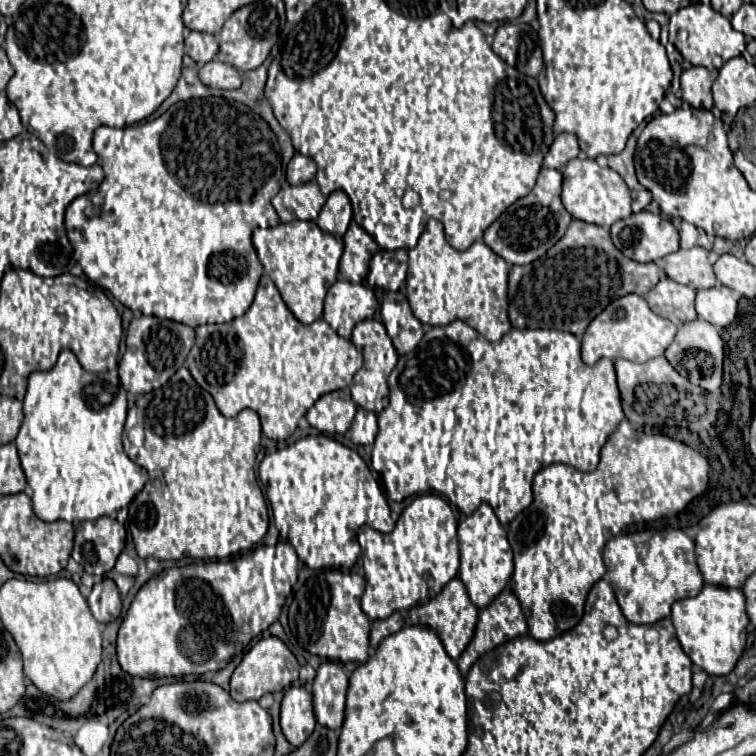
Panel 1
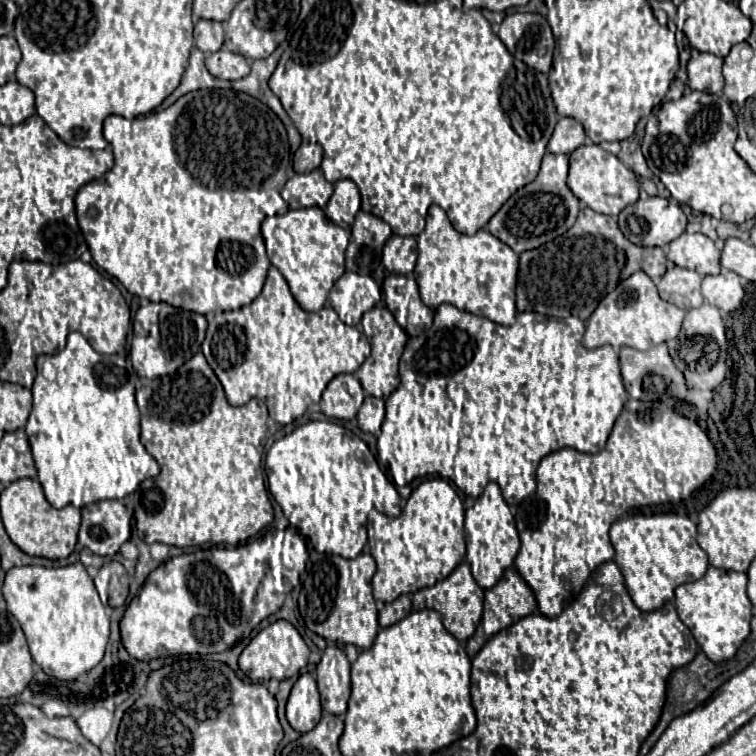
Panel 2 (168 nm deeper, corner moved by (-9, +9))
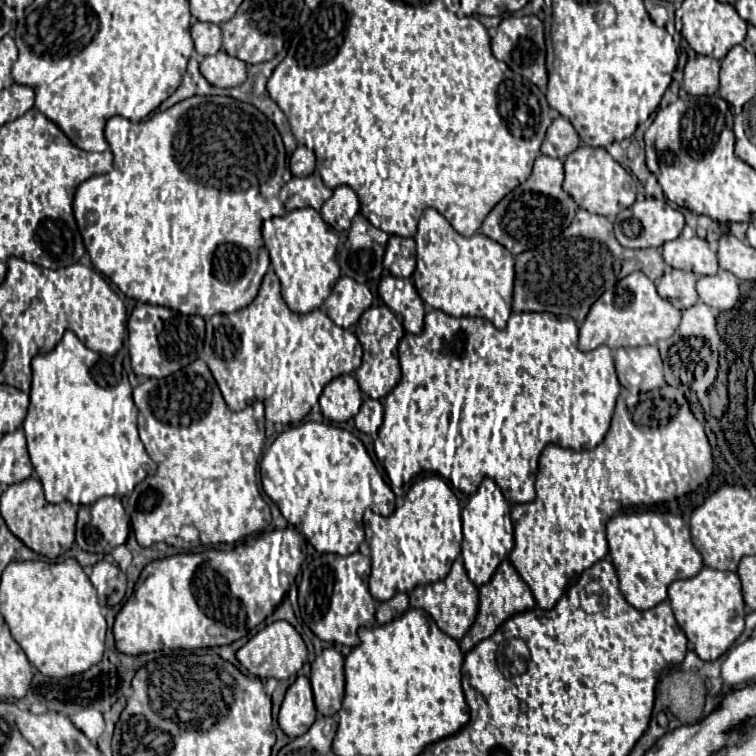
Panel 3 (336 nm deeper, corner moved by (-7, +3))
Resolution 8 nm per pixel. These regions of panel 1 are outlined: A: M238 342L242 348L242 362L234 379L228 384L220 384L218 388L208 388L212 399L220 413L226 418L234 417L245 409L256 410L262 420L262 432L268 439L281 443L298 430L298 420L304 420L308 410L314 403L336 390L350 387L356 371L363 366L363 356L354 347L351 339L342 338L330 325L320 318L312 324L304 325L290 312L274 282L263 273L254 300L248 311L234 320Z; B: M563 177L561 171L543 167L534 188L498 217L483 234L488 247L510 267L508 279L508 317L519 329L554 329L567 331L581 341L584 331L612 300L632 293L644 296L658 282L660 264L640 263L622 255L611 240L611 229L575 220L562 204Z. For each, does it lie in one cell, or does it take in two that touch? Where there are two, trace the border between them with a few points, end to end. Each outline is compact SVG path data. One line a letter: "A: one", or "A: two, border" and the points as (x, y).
A: one
B: two, border (572, 218), (561, 238), (542, 256), (530, 263), (515, 264), (510, 267)

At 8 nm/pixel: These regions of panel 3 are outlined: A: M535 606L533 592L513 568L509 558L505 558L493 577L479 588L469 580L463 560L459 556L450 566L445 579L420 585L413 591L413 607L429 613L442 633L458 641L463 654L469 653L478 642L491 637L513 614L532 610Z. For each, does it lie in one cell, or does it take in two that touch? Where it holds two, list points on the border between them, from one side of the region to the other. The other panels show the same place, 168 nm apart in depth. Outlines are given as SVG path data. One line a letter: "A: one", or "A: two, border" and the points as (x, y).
A: two, border (478, 588), (476, 616), (472, 625), (458, 642)

